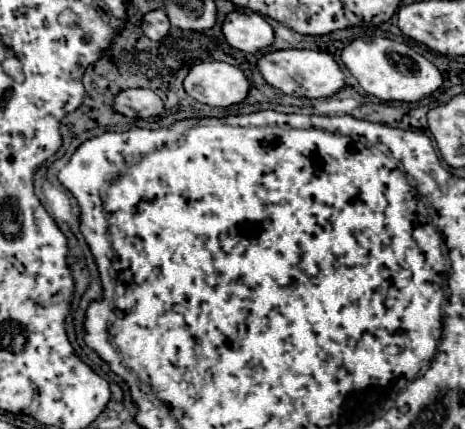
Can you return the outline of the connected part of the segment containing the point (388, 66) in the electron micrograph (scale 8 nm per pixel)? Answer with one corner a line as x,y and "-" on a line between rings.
388,38
354,40
344,48
342,62
368,94
384,102
420,102
422,98
436,92
444,82
442,72
422,54
414,52
404,42
394,42

